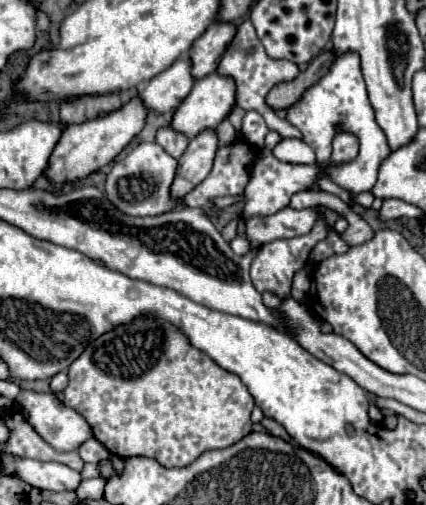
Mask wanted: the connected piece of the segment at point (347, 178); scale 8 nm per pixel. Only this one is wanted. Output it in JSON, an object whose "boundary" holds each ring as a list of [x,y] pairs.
{"boundary":[[[358,52],[340,54],[330,66],[330,70],[316,84],[306,88],[302,98],[286,110],[286,120],[302,132],[304,142],[316,152],[316,160],[320,164],[326,164],[330,160],[332,140],[340,130],[348,130],[350,134],[356,134],[360,140],[360,154],[350,164],[334,168],[330,172],[330,178],[338,186],[356,192],[366,192],[374,186],[374,180],[378,176],[378,164],[390,154],[390,146],[386,134],[376,124],[374,108],[370,106],[366,84],[362,78]]]}

